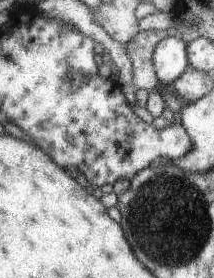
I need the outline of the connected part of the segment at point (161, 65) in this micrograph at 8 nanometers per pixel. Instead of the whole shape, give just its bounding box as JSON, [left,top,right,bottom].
[153,36,190,88]

